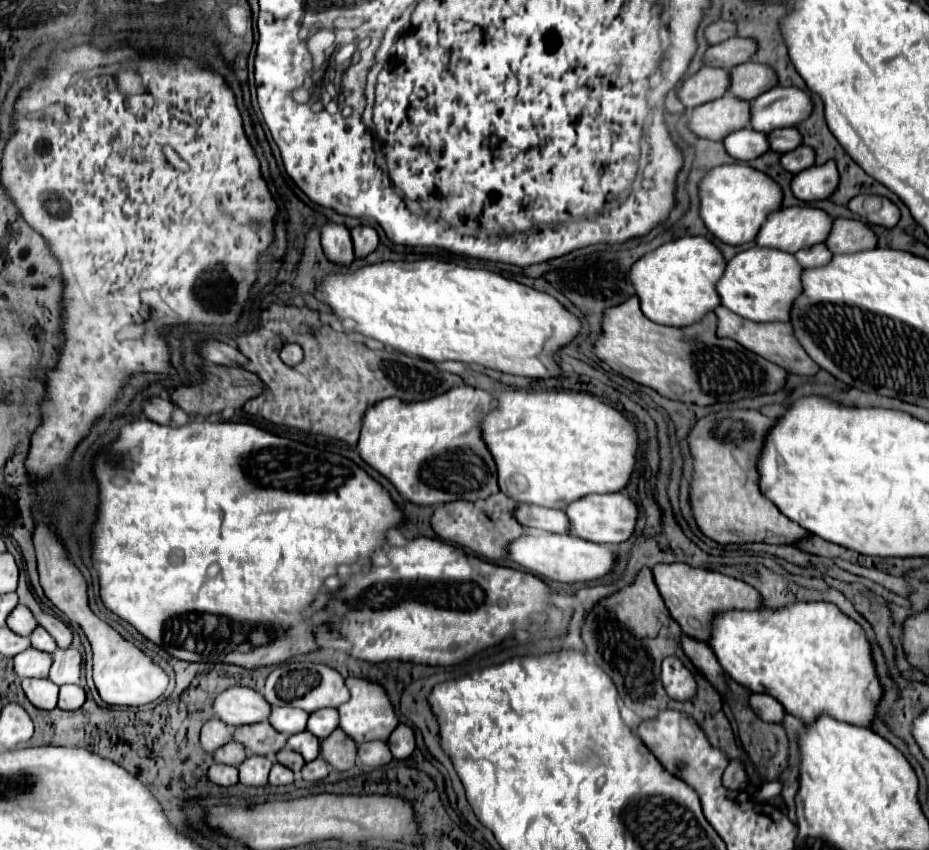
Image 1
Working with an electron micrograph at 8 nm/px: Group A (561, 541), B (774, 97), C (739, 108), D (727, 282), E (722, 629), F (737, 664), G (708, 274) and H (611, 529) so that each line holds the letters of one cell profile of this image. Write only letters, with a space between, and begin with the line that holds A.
A
B
C
D
E F
G
H

